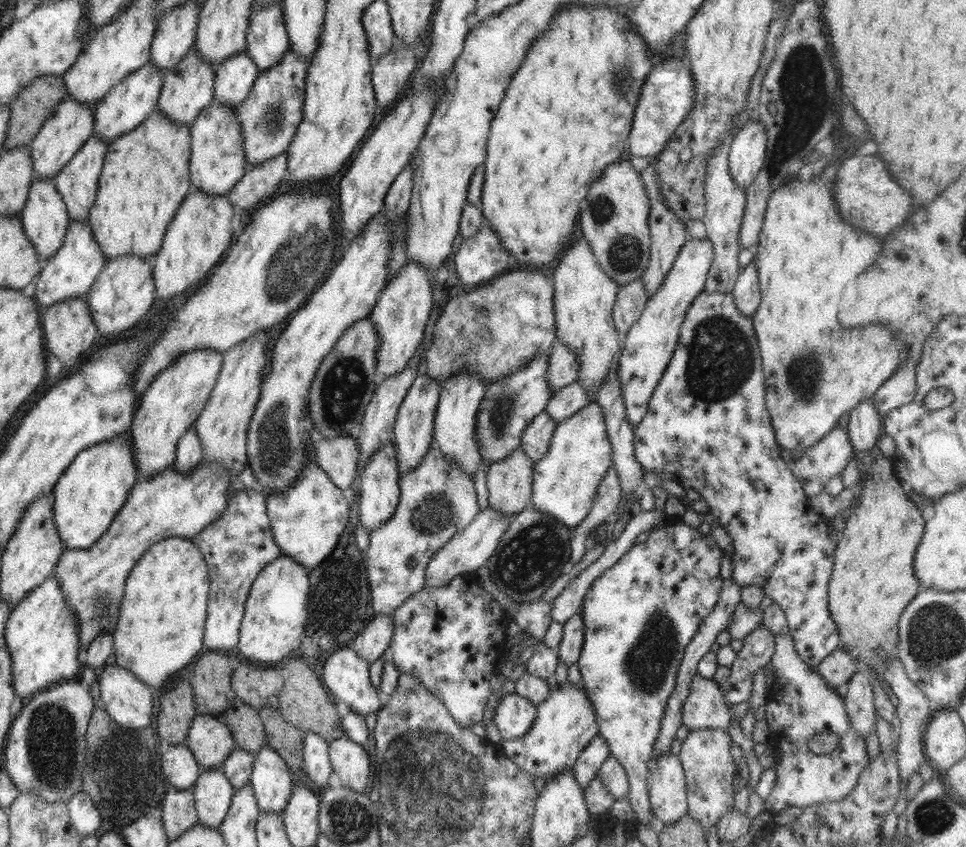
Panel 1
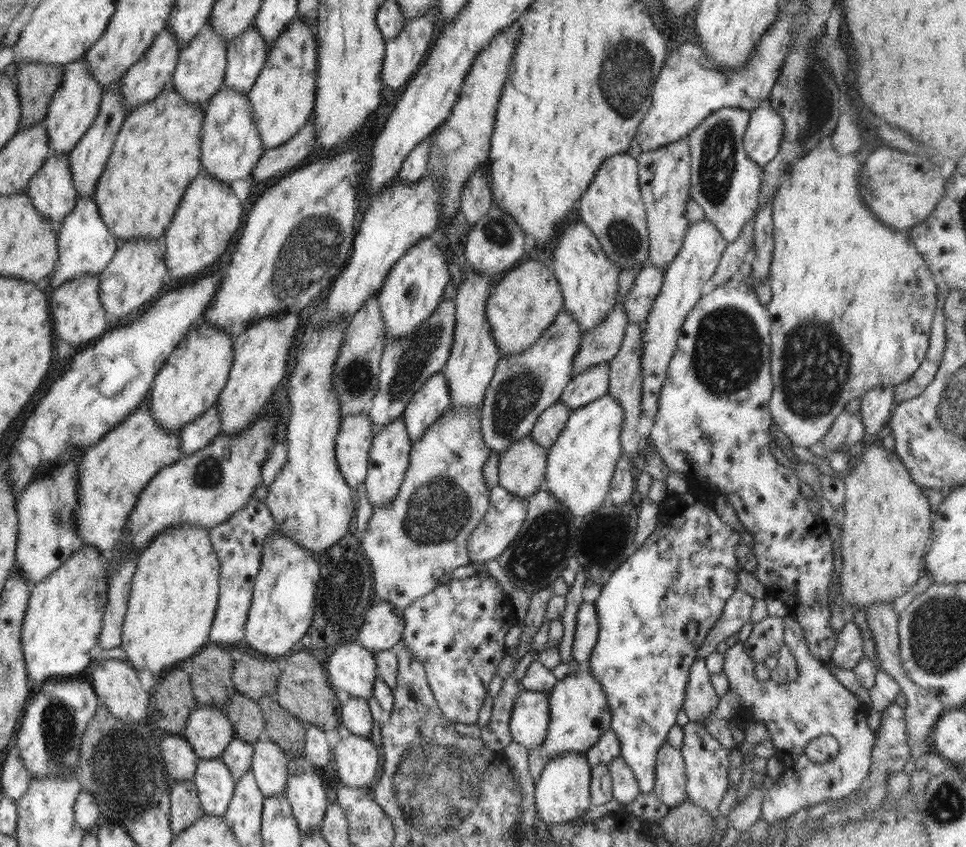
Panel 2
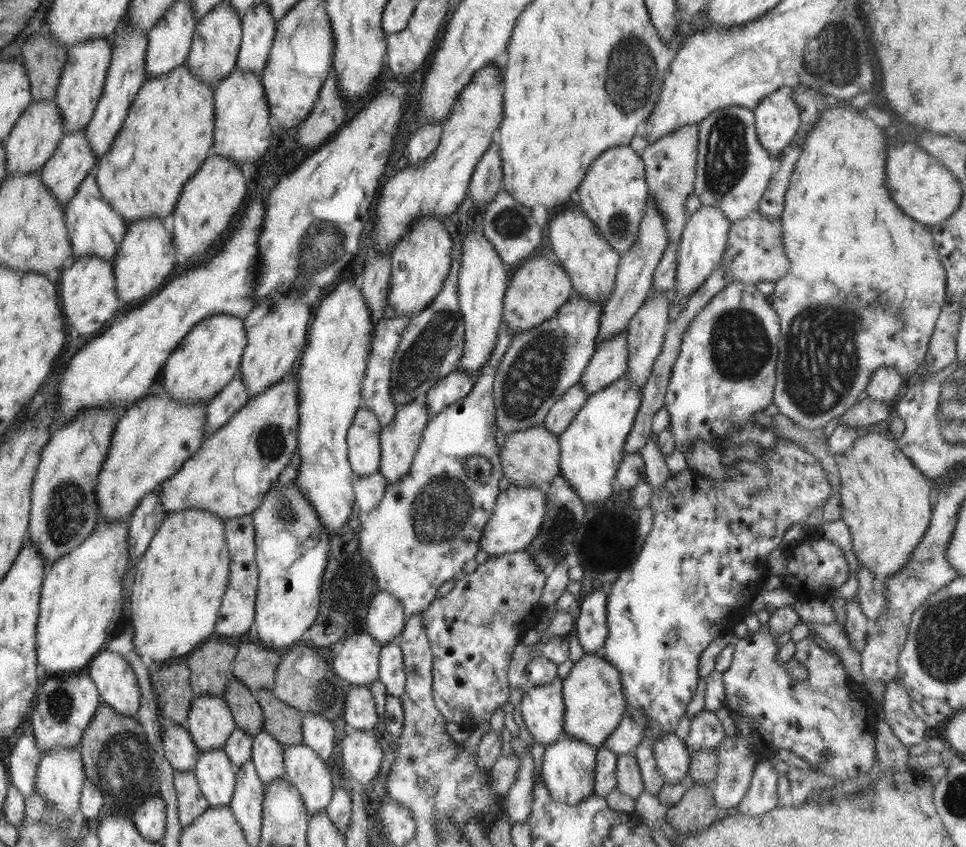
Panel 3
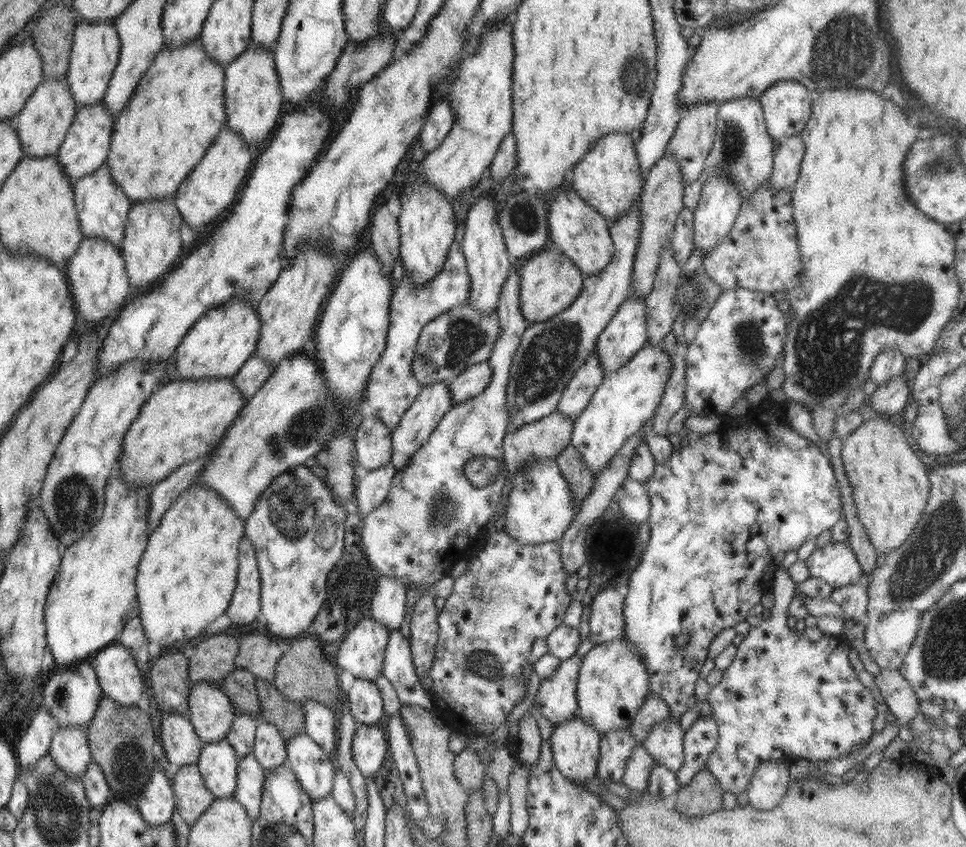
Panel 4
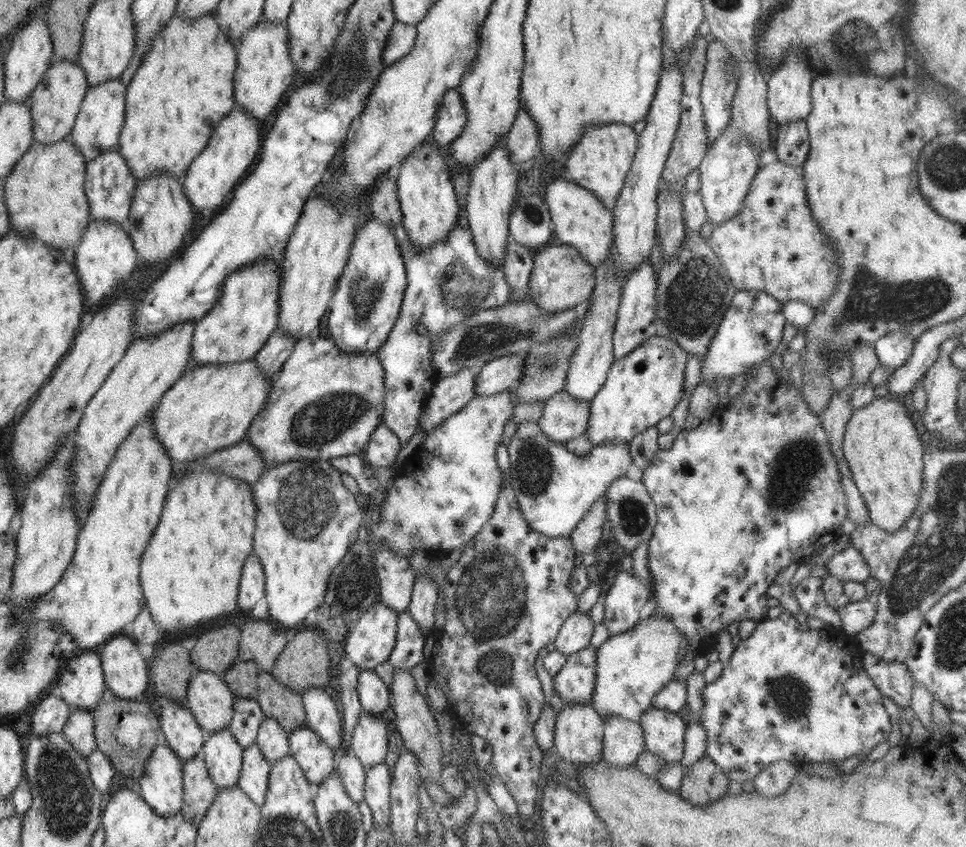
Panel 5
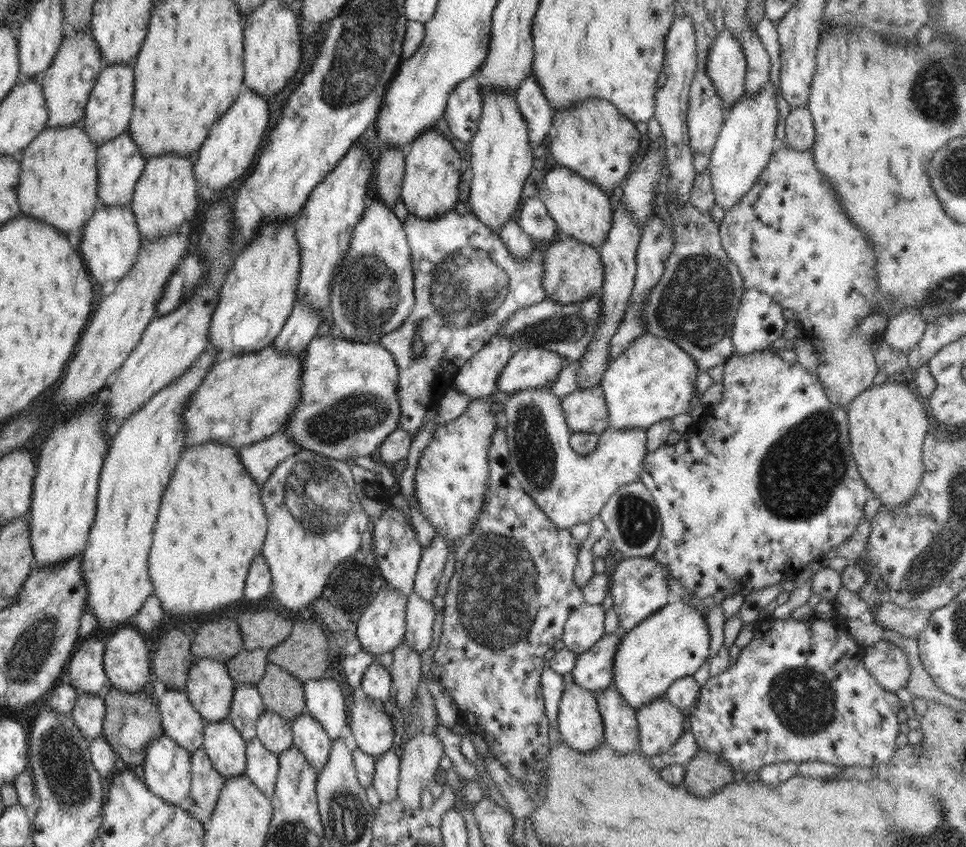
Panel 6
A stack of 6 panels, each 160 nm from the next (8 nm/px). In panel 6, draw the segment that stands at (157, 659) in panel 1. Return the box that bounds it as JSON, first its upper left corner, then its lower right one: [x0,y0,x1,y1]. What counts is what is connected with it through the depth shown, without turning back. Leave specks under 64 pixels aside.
[148,443,267,616]

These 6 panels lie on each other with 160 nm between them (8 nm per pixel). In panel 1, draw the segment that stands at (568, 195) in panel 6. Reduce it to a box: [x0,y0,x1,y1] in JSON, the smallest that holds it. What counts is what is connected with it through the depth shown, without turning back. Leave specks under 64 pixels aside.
[553,238,621,396]

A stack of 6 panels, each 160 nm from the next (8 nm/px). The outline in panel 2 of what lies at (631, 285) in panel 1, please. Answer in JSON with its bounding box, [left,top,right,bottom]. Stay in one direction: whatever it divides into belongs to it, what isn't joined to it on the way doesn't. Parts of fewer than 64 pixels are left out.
[624,264,664,323]

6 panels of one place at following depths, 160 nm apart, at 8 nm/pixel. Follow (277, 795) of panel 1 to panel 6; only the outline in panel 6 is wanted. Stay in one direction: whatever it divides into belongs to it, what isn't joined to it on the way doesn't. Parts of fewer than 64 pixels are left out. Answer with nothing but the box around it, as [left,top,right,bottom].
[256,710,293,754]

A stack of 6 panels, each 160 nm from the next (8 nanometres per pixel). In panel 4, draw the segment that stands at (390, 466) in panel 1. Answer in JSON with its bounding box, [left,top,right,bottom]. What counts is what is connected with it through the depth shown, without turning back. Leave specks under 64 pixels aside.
[391,381,453,471]

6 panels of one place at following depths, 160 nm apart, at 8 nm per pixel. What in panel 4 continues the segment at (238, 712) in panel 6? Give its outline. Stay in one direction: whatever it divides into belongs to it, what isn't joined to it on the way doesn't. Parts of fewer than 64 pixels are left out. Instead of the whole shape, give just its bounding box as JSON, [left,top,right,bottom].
[225,712,260,759]

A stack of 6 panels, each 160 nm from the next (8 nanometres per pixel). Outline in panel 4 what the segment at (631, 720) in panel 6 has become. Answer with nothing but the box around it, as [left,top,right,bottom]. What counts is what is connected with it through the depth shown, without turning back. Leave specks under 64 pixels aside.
[597,728,638,783]

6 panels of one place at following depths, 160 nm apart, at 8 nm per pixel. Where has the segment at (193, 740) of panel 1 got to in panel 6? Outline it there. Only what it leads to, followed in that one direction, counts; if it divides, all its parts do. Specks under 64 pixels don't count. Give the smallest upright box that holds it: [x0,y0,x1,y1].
[184,658,235,723]

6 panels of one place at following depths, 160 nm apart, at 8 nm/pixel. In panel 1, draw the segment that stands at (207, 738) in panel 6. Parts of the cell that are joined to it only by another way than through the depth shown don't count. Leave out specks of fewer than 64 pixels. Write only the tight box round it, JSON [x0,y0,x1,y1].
[192,769,235,829]

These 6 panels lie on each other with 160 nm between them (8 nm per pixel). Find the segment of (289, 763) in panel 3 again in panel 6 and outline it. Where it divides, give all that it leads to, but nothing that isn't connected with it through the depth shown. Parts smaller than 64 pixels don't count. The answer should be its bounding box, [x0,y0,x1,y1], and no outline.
[291,714,332,772]

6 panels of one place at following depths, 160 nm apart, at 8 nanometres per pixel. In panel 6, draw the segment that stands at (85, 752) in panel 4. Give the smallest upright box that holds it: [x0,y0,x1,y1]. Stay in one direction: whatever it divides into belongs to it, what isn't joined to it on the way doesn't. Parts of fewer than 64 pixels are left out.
[70,693,106,740]

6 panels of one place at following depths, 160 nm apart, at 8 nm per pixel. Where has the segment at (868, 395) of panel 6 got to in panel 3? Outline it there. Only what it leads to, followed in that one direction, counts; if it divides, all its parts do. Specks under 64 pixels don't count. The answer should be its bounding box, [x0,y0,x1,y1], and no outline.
[835,433,933,581]

